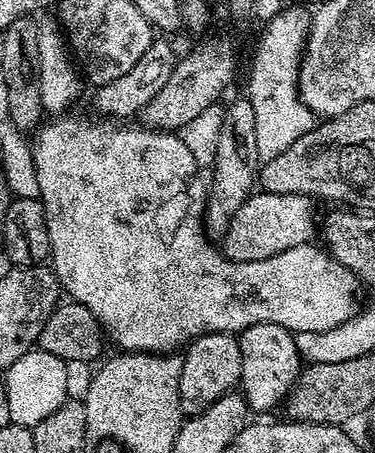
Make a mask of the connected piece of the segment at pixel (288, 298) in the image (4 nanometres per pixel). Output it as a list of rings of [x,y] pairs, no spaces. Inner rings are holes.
[[[73,113],[65,114],[57,123],[45,122],[39,128],[36,143],[31,144],[32,160],[36,162],[38,173],[38,189],[40,202],[44,204],[46,225],[50,233],[50,266],[56,273],[56,280],[60,282],[63,294],[71,302],[86,305],[90,313],[100,322],[104,334],[109,340],[117,343],[121,352],[147,351],[149,353],[176,353],[187,348],[193,339],[199,335],[210,333],[239,333],[250,329],[250,325],[269,323],[284,327],[293,333],[318,333],[326,329],[334,329],[346,321],[350,321],[357,314],[356,287],[358,280],[354,272],[346,269],[346,265],[332,258],[327,250],[316,245],[305,245],[286,249],[274,257],[266,257],[266,261],[234,261],[227,259],[223,250],[216,251],[207,235],[204,233],[204,204],[206,202],[206,183],[200,180],[201,164],[186,149],[183,138],[170,131],[154,131],[143,125],[121,125],[116,121],[100,121],[104,123],[87,123]]]

